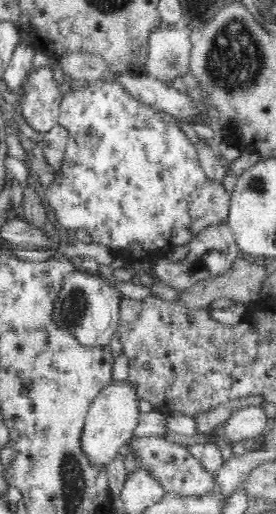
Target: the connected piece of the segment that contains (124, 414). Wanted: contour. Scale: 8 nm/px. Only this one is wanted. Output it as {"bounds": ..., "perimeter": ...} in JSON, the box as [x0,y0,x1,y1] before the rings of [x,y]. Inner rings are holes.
{"bounds":[82,376,139,464],"perimeter":[[[129,376],[127,379],[110,380],[105,383],[93,397],[86,420],[82,443],[85,452],[89,453],[97,464],[108,464],[118,455],[119,449],[133,435],[139,419],[139,396],[136,380]]]}

